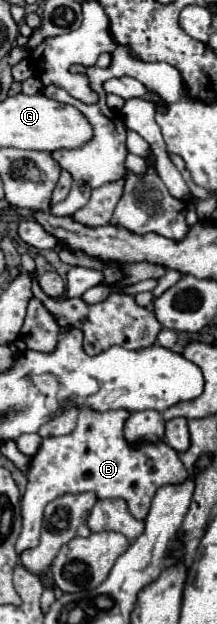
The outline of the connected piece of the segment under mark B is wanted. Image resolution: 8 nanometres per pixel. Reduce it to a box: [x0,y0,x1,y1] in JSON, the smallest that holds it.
[17,408,189,552]

